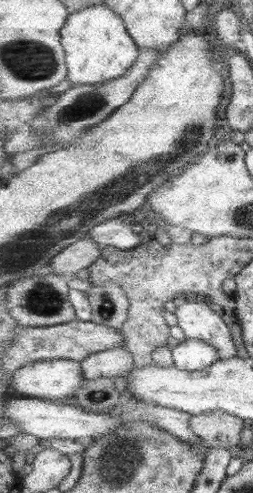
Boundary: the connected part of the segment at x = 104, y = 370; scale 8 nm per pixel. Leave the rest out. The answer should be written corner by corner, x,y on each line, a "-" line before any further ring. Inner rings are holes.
124,346
89,355
81,361
81,366
86,380
122,377
136,368
133,353

